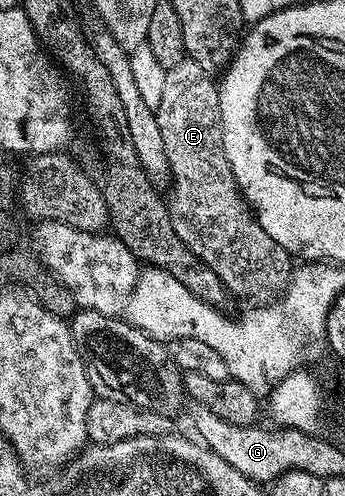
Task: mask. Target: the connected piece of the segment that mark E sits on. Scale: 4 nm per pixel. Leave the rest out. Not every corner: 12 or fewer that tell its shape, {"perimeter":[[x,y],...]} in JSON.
{"perimeter":[[188,60],[155,107],[169,219],[230,292],[288,287],[223,152],[221,91]]}

